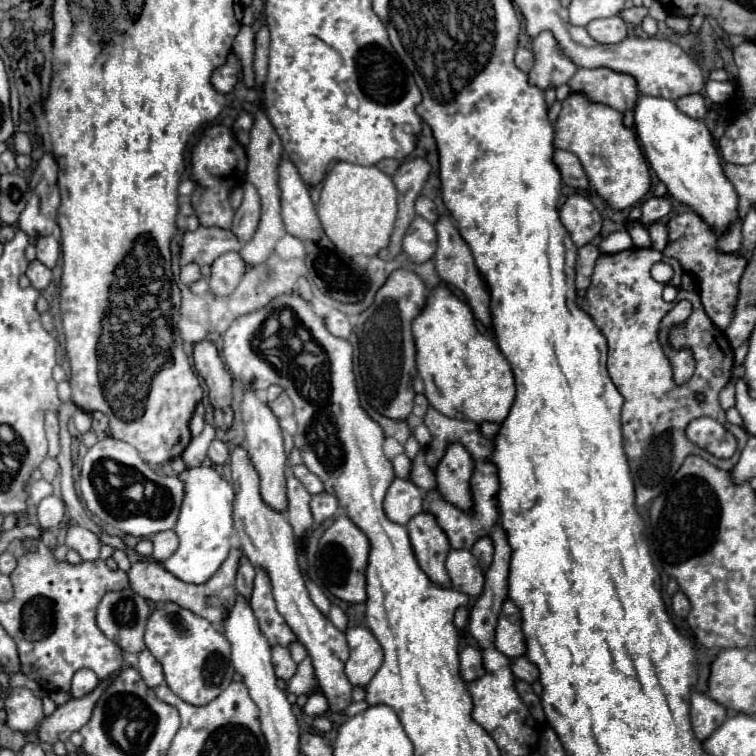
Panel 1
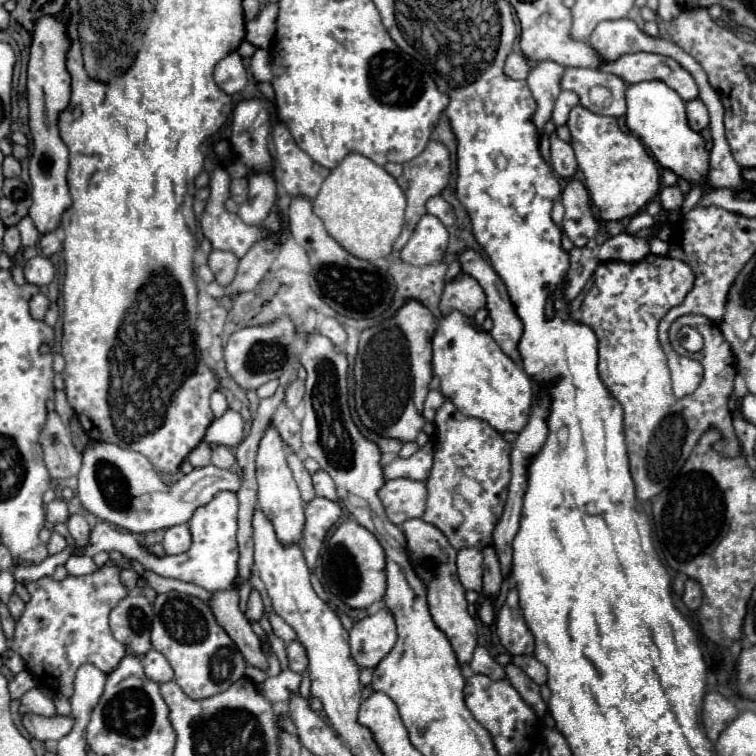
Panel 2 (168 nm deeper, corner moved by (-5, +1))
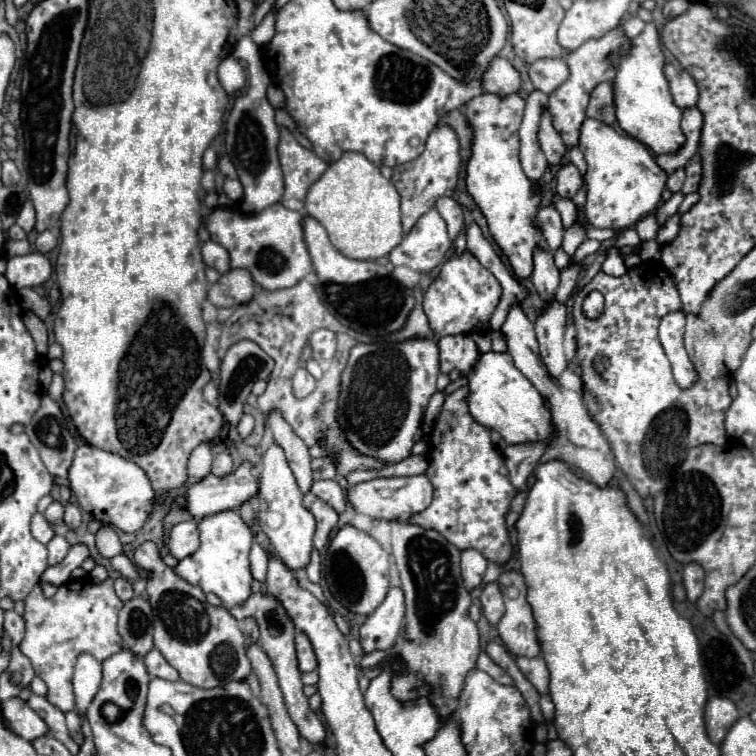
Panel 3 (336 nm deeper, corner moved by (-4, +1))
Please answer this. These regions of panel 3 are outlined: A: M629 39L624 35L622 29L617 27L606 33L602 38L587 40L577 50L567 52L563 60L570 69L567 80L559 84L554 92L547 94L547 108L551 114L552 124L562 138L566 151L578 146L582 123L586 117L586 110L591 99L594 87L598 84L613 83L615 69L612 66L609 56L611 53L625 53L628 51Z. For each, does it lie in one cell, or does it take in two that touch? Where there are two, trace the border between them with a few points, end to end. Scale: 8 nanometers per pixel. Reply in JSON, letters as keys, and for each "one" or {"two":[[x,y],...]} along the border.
{"A":"one"}

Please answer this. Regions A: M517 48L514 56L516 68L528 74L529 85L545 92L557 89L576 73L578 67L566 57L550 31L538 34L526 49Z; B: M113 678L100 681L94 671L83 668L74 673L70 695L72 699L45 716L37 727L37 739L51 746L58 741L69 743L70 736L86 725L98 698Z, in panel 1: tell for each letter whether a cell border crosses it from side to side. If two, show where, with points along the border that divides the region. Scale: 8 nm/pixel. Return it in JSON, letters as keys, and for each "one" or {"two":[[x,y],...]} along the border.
{"A":{"two":[[529,45],[533,64],[527,73]]},"B":{"two":[[101,681],[84,696],[72,698]]}}

